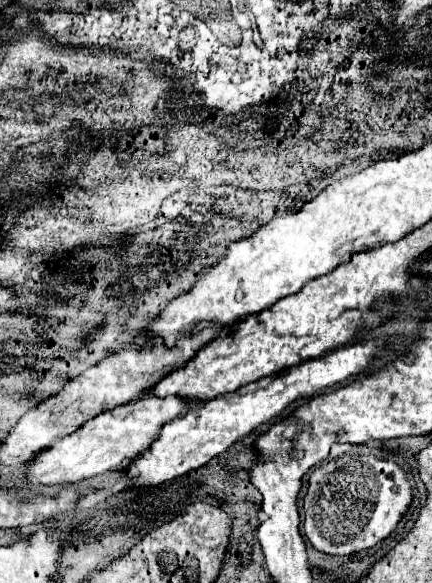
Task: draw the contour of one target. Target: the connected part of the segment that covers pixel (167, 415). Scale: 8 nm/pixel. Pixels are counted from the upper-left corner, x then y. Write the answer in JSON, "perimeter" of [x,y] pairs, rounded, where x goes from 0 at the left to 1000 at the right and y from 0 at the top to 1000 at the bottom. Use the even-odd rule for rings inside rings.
{"perimeter":[[[331,679],[289,696],[248,703],[248,707],[211,717],[206,724],[197,724],[178,741],[160,744],[155,751],[137,755],[118,768],[86,779],[63,810],[63,827],[67,827],[67,834],[169,830],[169,827],[238,813],[257,803],[271,803],[285,792],[299,796],[313,782],[326,779],[326,772],[340,772],[340,765],[350,765],[350,758],[359,758],[359,751],[368,751],[368,738],[387,724],[424,714],[442,700],[447,700],[447,693],[414,679],[387,679],[387,683]]]}

